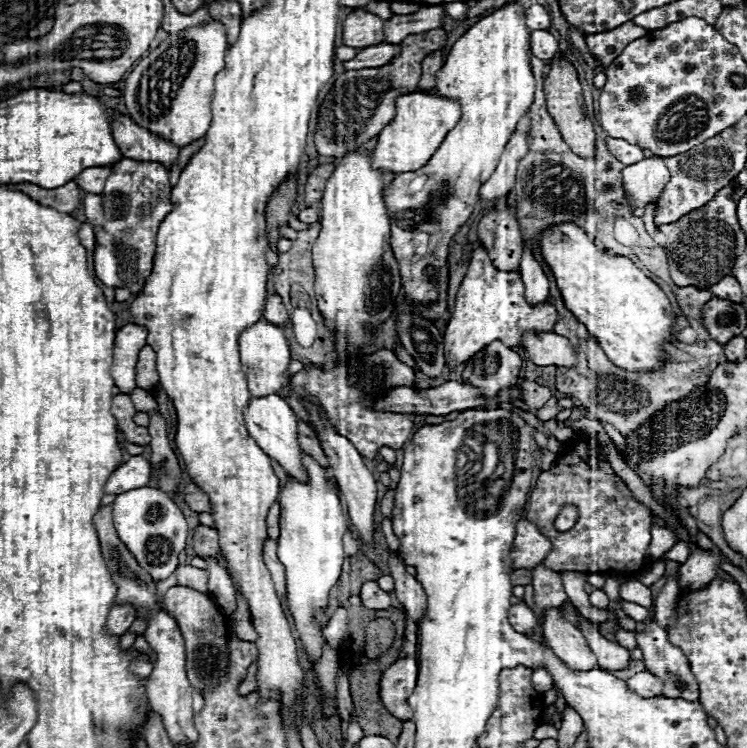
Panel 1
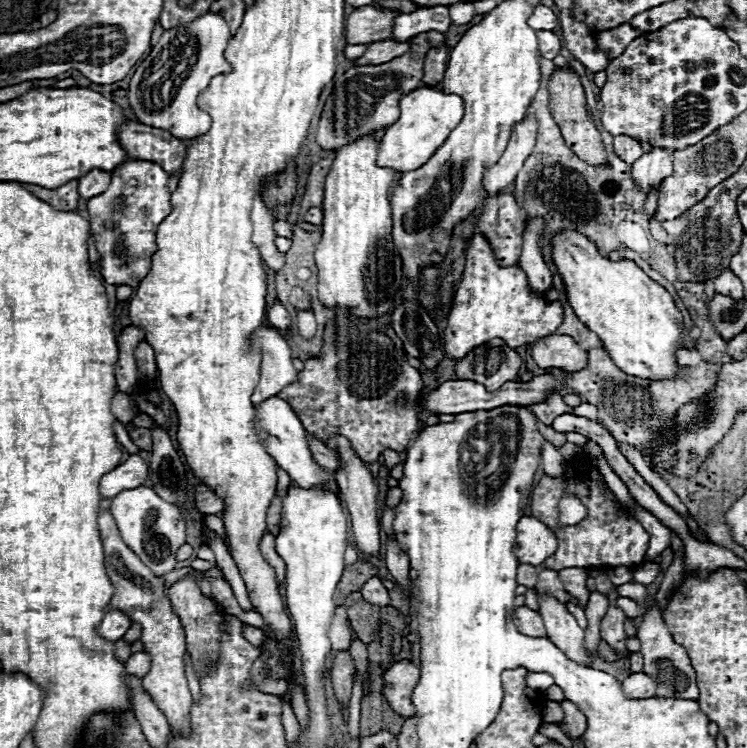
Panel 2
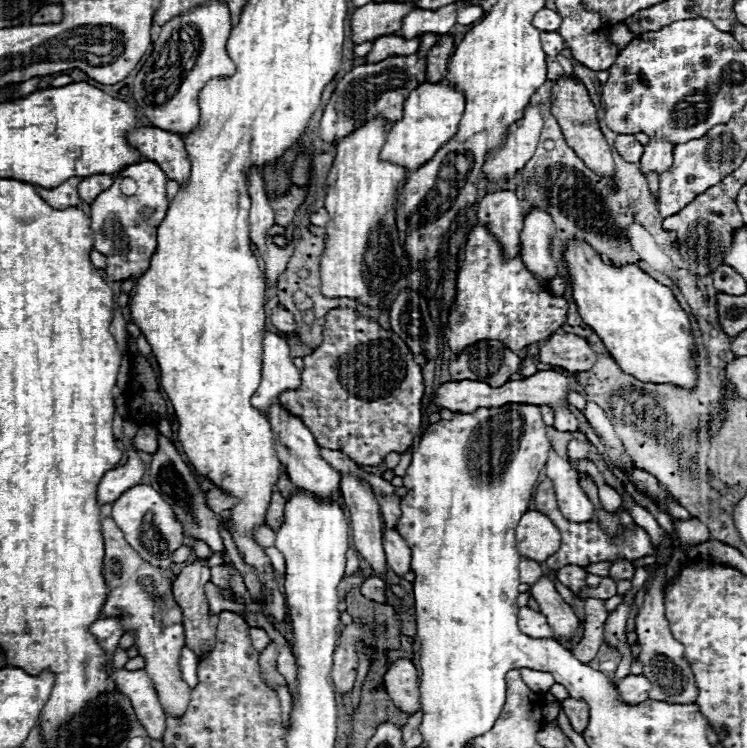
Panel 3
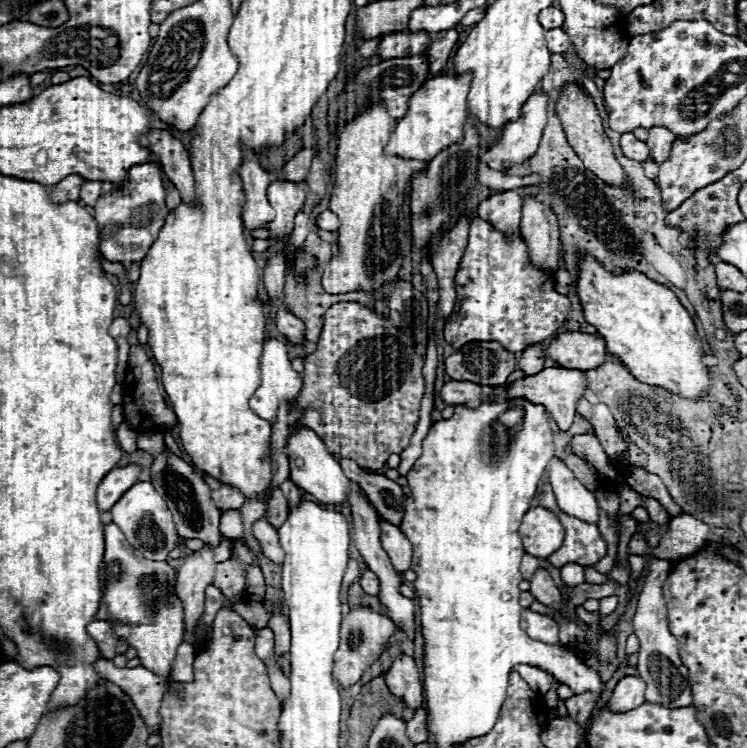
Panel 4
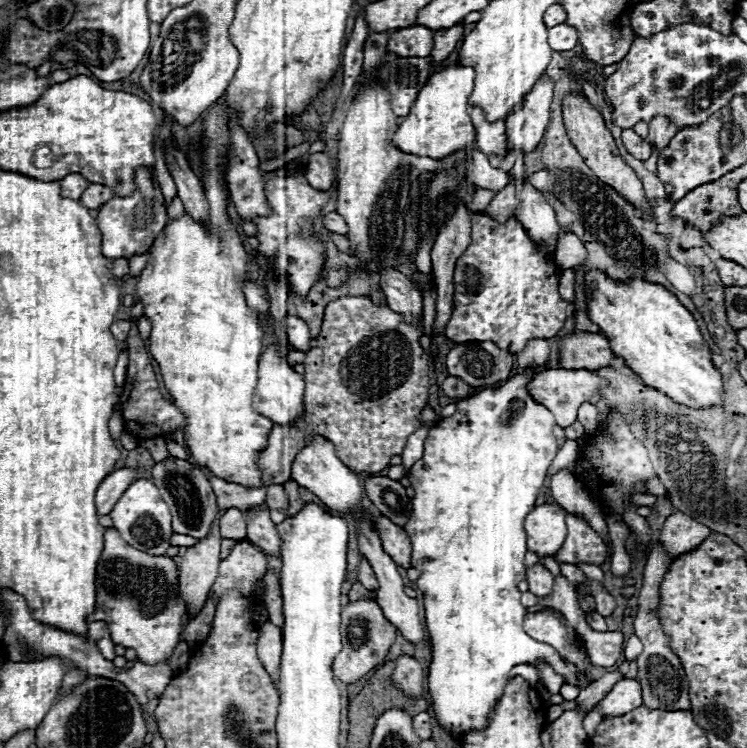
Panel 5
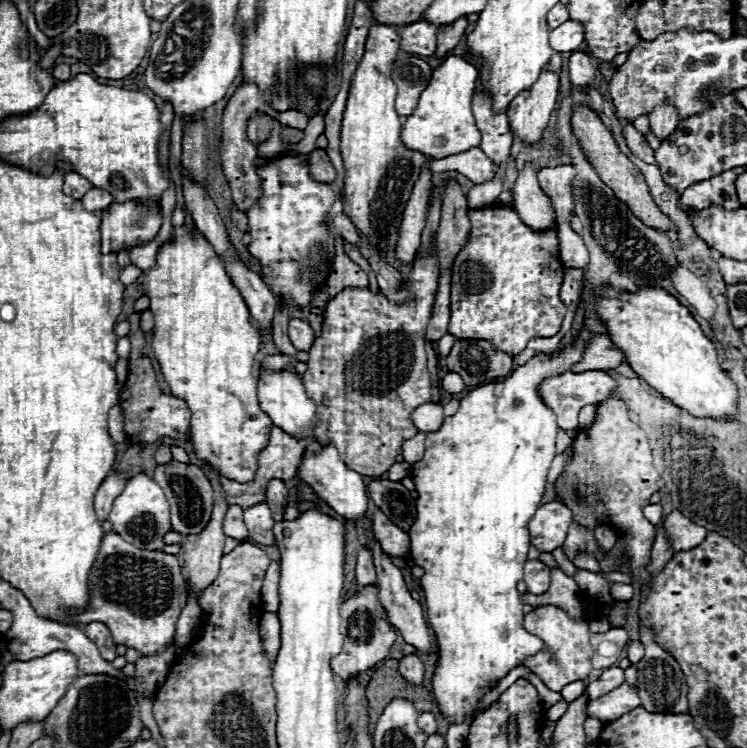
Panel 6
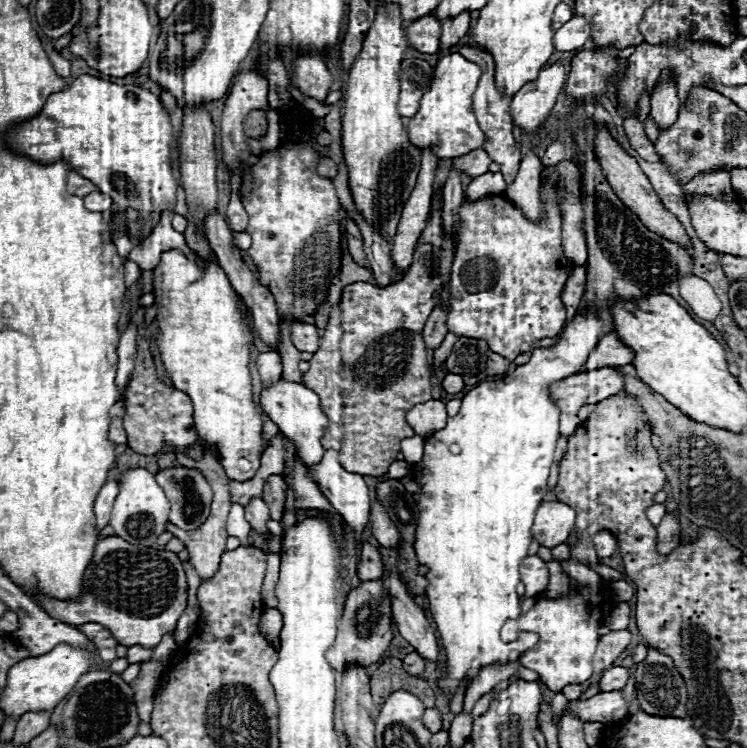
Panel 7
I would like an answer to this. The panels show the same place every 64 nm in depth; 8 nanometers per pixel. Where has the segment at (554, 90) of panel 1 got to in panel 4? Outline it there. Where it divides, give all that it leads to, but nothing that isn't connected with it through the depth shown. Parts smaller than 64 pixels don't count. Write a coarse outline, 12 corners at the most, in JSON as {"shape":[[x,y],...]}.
{"shape":[[574,84],[556,102],[566,138],[606,184],[628,188],[594,102]]}

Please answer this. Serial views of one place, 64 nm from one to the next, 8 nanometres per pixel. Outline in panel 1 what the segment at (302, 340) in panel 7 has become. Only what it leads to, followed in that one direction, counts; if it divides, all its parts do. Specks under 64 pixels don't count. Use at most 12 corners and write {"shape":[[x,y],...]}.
{"shape":[[276,294],[268,296],[262,314],[270,324],[284,326],[288,312]]}

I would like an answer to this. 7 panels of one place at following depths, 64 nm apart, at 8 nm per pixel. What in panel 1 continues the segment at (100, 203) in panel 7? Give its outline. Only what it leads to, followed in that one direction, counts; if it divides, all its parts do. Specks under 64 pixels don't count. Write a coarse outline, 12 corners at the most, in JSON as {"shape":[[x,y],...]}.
{"shape":[[94,166],[76,178],[84,194],[102,194],[110,168]]}

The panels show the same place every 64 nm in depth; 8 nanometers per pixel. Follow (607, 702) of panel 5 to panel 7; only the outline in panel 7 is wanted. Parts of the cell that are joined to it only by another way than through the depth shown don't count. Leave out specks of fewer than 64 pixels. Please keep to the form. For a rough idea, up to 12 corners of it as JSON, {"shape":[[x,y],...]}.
{"shape":[[620,690],[572,700],[564,714],[582,722],[618,722],[628,714]]}

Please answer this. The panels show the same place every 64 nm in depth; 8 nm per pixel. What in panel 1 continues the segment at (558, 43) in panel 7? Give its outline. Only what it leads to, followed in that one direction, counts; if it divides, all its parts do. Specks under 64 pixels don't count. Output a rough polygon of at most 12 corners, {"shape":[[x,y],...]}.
{"shape":[[532,30],[532,54],[552,60],[558,40],[548,30]]}

